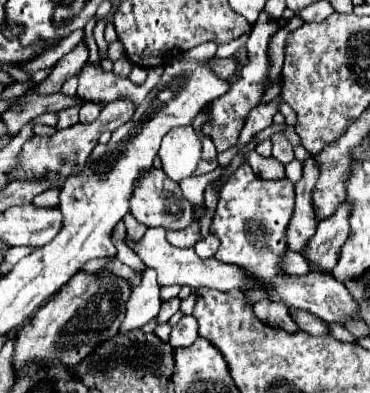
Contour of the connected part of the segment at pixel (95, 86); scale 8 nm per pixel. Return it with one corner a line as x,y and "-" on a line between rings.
88,62
78,78
78,96
98,102
112,102
118,98
131,100
139,106
150,93
150,90
160,82
164,68
149,68
144,84
136,86
128,78
116,76
114,72
102,70
100,64

